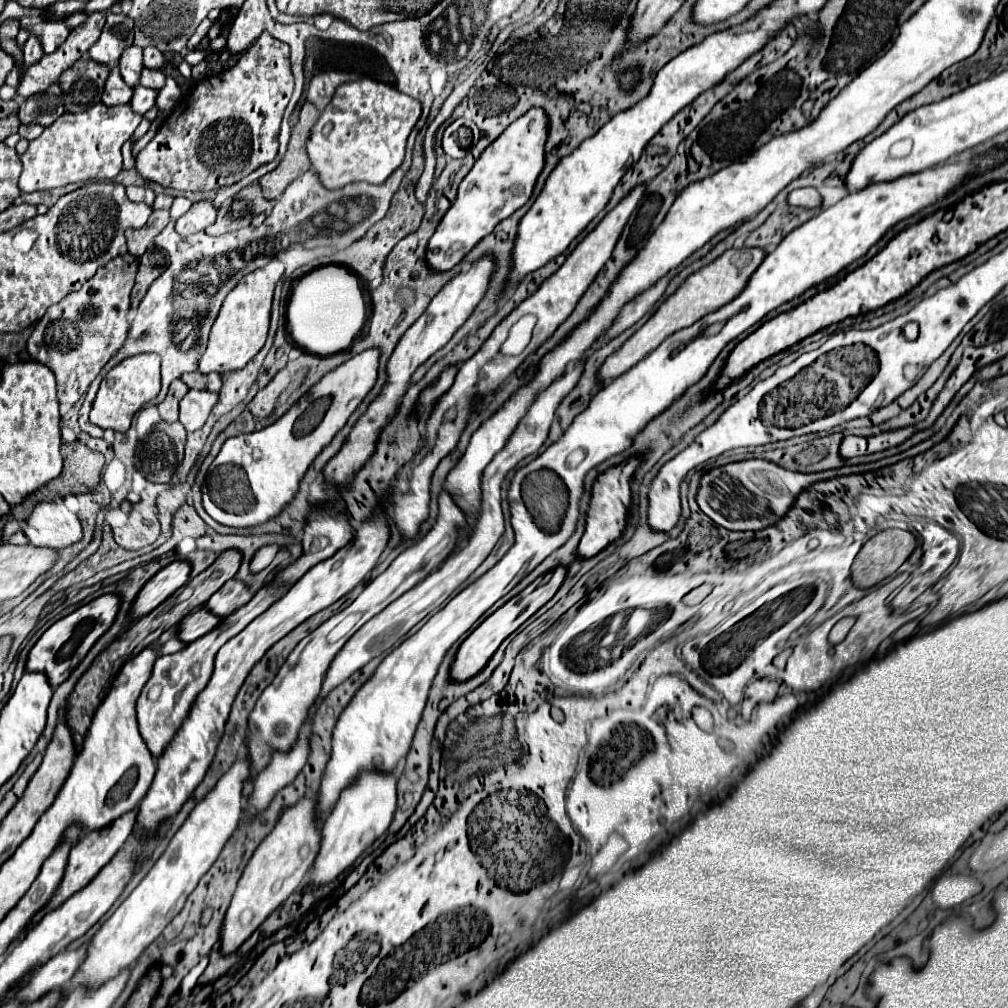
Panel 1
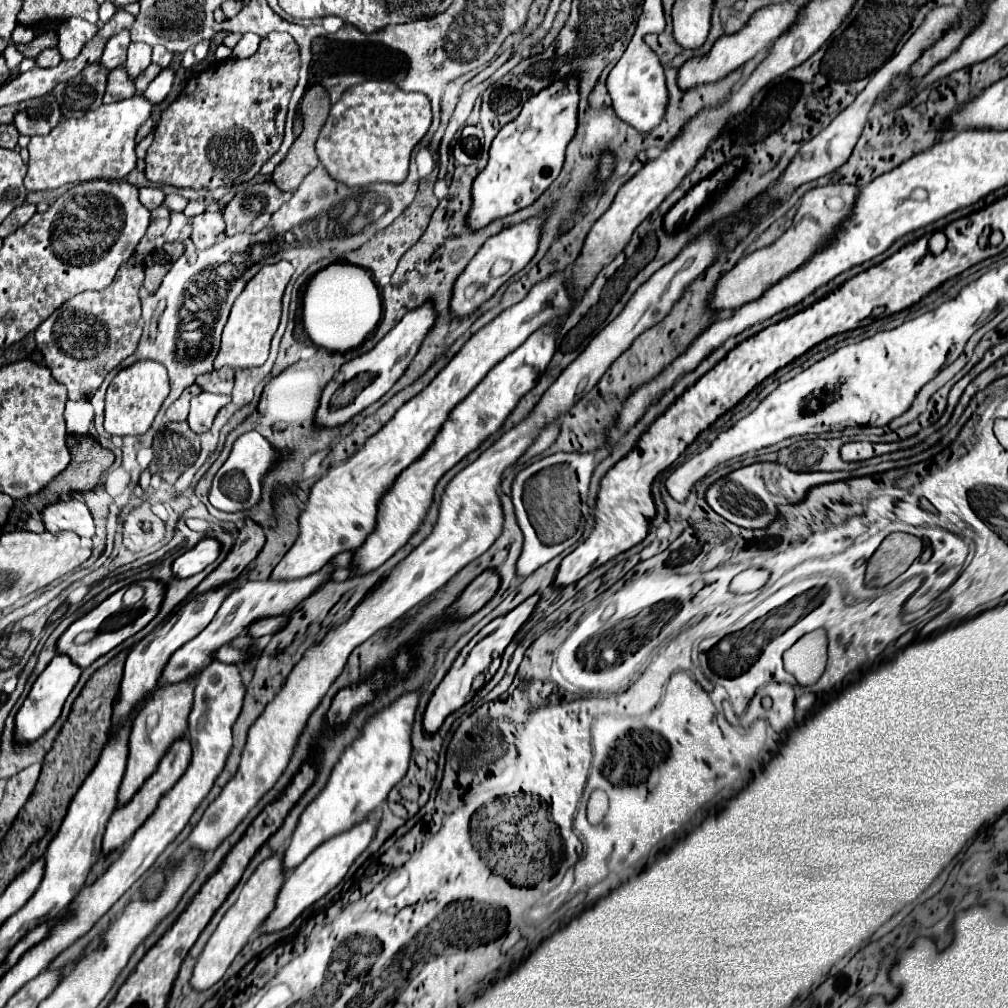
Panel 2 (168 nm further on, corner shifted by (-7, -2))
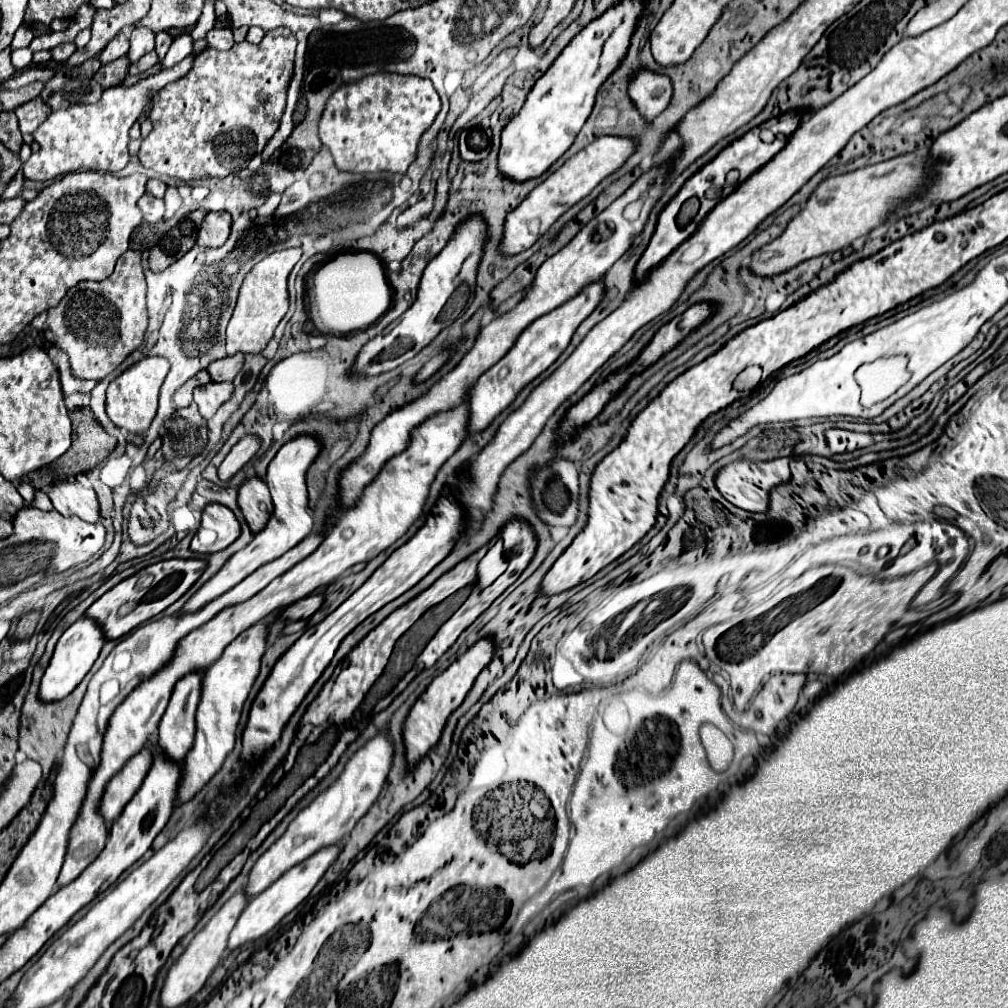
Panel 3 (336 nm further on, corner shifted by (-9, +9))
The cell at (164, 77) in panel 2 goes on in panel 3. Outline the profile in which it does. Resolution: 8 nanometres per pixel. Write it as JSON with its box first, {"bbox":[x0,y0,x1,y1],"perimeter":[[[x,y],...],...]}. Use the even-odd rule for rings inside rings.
{"bbox":[161,33,193,67],"perimeter":[[[183,33],[173,39],[173,43],[161,63],[163,63],[163,67],[173,67],[175,63],[179,63],[181,59],[185,59],[191,53],[193,53],[193,37],[189,33]]]}

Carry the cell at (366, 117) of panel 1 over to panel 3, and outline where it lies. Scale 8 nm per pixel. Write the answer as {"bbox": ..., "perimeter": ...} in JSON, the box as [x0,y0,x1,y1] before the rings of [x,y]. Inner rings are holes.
{"bbox":[319,73,441,173],"perimeter":[[[373,73],[365,75],[361,81],[341,85],[329,97],[319,121],[319,137],[341,171],[405,173],[417,157],[421,135],[433,125],[439,109],[441,101],[429,79],[399,73]]]}

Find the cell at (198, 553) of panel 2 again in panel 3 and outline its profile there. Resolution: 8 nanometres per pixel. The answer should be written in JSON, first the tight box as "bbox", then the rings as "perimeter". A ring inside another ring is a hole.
{"bbox":[191,503,241,553],"perimeter":[[[209,503],[203,509],[203,521],[191,541],[191,549],[197,553],[215,553],[229,547],[239,535],[241,525],[235,513],[221,503]]]}

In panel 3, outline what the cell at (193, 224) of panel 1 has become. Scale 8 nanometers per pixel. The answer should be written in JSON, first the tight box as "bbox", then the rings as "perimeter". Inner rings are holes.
{"bbox":[197,213,231,247],"perimeter":[[[207,213],[201,229],[197,243],[203,247],[221,247],[231,231],[231,215],[229,213]]]}

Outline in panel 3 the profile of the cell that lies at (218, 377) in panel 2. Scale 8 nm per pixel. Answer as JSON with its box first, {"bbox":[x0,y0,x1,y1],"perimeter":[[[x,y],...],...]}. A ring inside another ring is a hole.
{"bbox":[207,353,245,381],"perimeter":[[[237,353],[233,357],[225,357],[225,359],[219,359],[219,361],[213,361],[207,371],[211,375],[213,381],[233,381],[235,375],[241,371],[245,363],[245,355],[243,353]]]}

